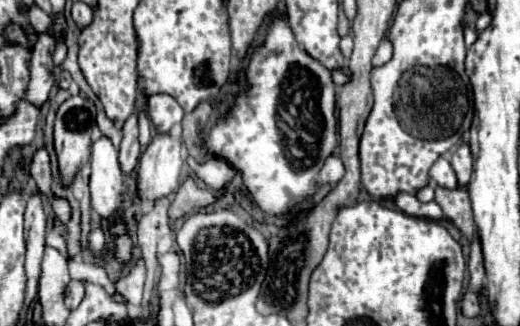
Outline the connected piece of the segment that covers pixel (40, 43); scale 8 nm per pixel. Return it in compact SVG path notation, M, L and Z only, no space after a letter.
M39 35L33 47L27 101L31 101L37 107L41 107L47 101L49 91L53 87L53 61L51 61L53 49L55 49L55 37L49 35Z

